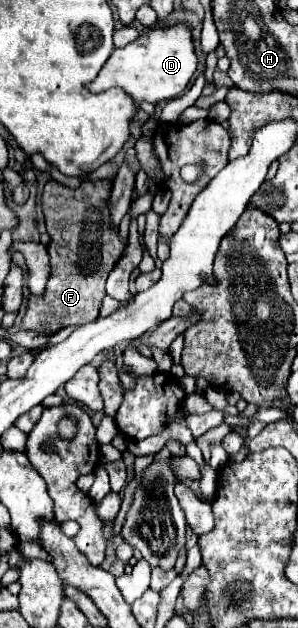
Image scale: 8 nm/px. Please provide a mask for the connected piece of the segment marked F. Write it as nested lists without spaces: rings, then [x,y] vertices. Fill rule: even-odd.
[[[83,181],[77,189],[49,189],[51,191],[43,191],[41,205],[47,233],[51,235],[51,245],[47,247],[51,277],[43,295],[27,299],[27,313],[19,325],[23,331],[43,335],[53,335],[69,325],[89,323],[99,315],[105,297],[105,281],[127,247],[127,239],[119,237],[119,229],[113,227],[107,207],[111,181]]]

